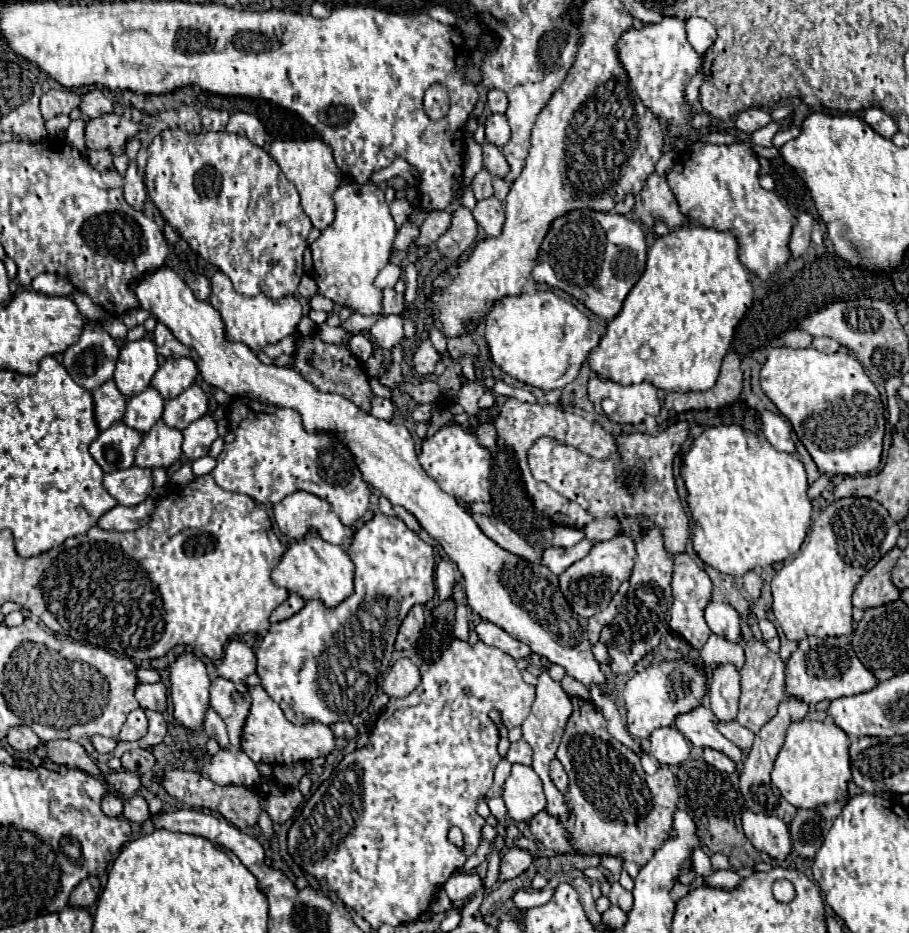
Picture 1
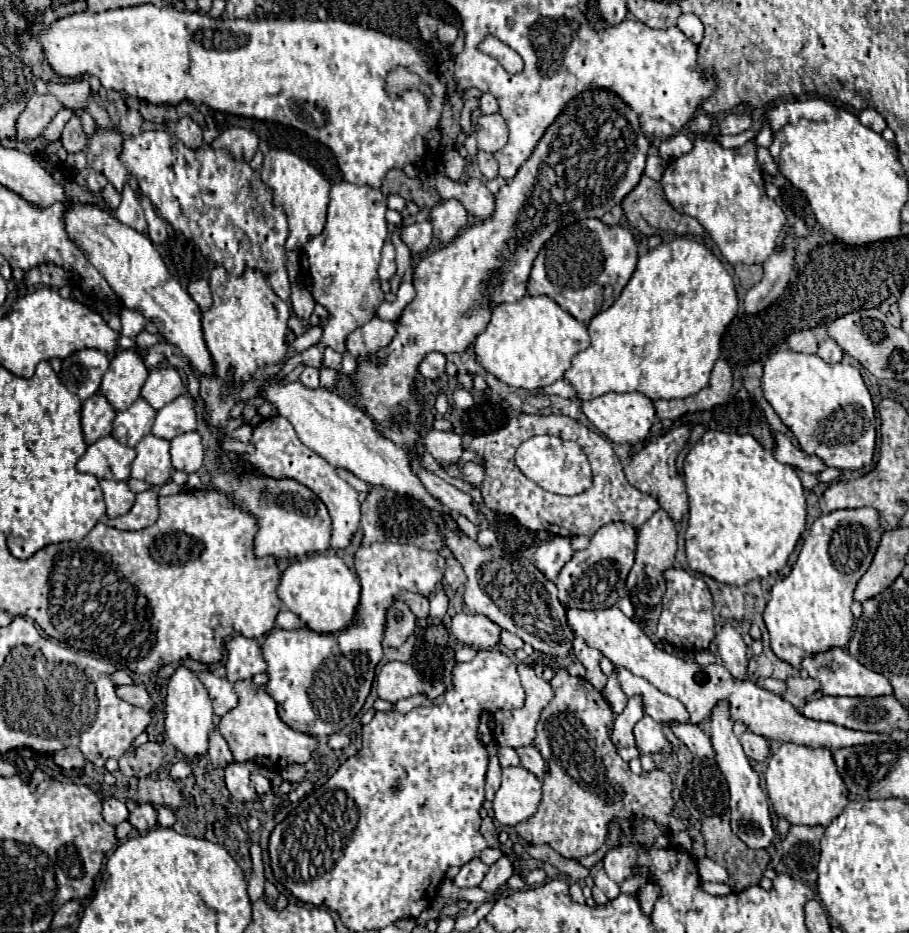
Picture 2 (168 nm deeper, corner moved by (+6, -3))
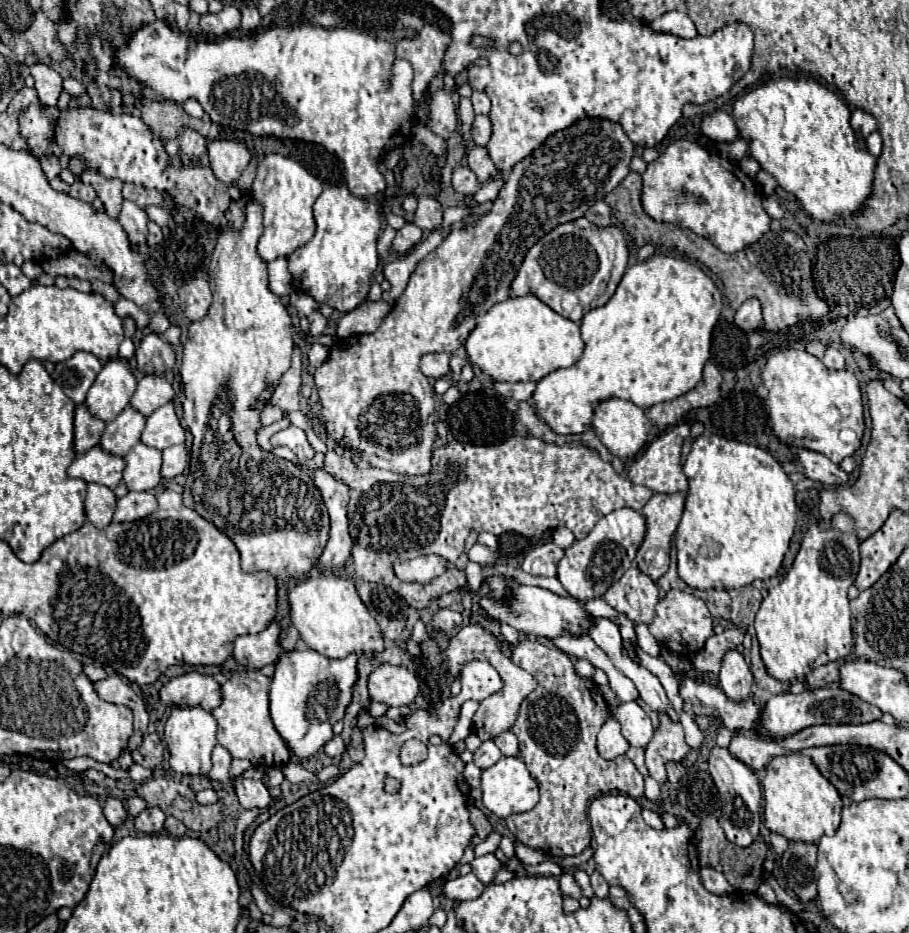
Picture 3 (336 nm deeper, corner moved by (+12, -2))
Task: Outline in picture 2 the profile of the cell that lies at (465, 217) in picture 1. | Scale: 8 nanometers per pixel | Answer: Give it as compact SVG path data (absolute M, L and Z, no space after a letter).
M460 200L440 202L432 208L430 222L434 226L434 236L440 242L452 242L458 236L458 232L466 226L468 212Z

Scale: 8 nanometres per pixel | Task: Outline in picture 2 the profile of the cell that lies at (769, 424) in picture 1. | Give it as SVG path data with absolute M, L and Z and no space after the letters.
M774 434L774 458L788 464L788 466L794 466L794 468L800 468L804 472L822 472L826 470L824 462L818 460L816 456L808 456L804 454L802 450L798 450L796 446L792 446L792 442L784 436L784 434Z

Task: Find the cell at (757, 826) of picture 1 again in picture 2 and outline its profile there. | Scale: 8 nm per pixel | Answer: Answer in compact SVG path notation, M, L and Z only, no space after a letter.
M722 700L714 706L712 714L710 714L710 738L712 738L712 746L716 752L716 764L722 770L726 782L728 782L728 792L730 792L730 824L734 834L750 848L760 850L760 848L768 848L774 838L776 838L776 830L772 826L770 820L770 808L768 808L768 798L760 788L760 778L758 774L752 770L740 742L738 736L732 730L734 720L730 718L730 708L728 702Z

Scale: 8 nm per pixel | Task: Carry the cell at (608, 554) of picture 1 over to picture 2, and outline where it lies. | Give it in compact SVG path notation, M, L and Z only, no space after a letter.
M616 522L602 526L590 540L586 550L574 552L572 560L560 570L556 578L558 598L566 608L578 610L606 610L624 594L628 570L634 564L636 530L628 524Z

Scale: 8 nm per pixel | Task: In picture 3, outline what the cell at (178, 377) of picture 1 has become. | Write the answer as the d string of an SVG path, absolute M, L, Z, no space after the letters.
M144 375L138 379L138 387L130 399L130 407L150 417L158 407L172 401L174 389L162 375Z

